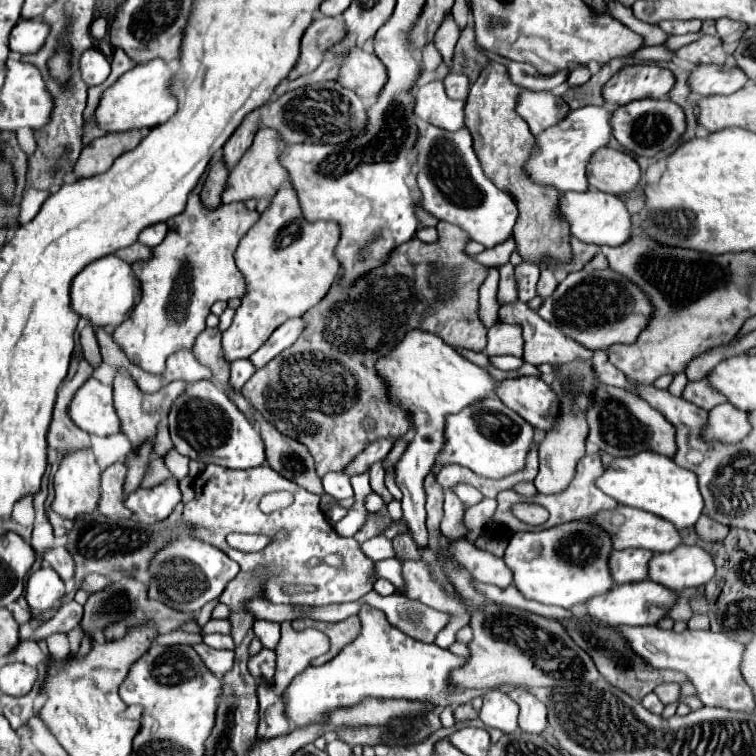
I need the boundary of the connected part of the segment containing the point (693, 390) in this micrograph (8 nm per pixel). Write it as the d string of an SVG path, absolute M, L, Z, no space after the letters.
M705 375L701 381L691 381L687 383L687 387L683 389L683 397L691 403L695 403L697 407L709 411L713 409L715 405L721 405L725 403L727 399L723 397L723 393L719 393L715 387L709 385L709 377Z

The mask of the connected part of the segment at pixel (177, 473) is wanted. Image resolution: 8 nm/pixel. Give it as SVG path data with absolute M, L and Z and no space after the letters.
M169 451L165 457L165 465L169 467L169 471L173 473L175 479L185 479L189 475L189 457L177 453L177 451Z

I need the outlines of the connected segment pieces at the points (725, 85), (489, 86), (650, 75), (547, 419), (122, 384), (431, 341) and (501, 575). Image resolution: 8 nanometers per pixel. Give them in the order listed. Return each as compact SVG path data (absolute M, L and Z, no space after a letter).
M699 65L689 75L689 87L697 95L731 95L747 81L741 69L729 65Z
M489 61L483 71L479 73L477 81L469 89L465 115L467 115L467 129L473 137L473 149L485 167L485 173L497 183L497 187L511 193L519 207L519 217L513 229L513 239L517 243L517 251L523 257L523 261L539 263L543 255L549 255L557 261L567 261L571 257L569 249L569 225L561 217L559 199L561 191L549 185L539 185L533 179L529 179L529 173L525 171L525 161L529 161L529 155L535 149L535 137L531 135L527 123L519 117L515 111L517 97L521 93L521 87L517 87L513 81L509 81L507 67Z
M657 65L623 67L603 89L609 105L621 107L635 99L665 99L675 87L675 75Z
M521 377L501 381L497 387L499 399L521 415L535 429L551 431L555 427L555 407L559 407L553 389L539 377Z
M115 371L113 379L113 389L115 389L115 409L121 419L121 429L123 433L131 439L131 445L137 445L137 441L145 441L145 437L155 437L155 427L161 421L161 413L167 413L173 405L173 401L187 389L185 381L173 381L159 389L157 393L143 393L137 387L137 381L129 377L125 371Z
M421 331L407 333L405 341L397 345L397 351L383 357L377 363L377 369L387 381L391 397L403 405L403 409L411 411L413 425L417 429L417 435L409 443L403 457L397 461L397 485L403 493L403 517L411 529L411 537L417 545L427 547L423 479L431 473L437 455L441 455L445 445L445 419L447 415L459 413L465 407L483 401L485 397L493 397L499 381L493 379L485 369L467 361L453 347L445 345L441 337Z
M455 541L453 555L461 563L465 563L469 573L479 583L491 583L497 587L509 587L513 583L513 571L505 565L505 561L491 555L489 551L477 549L473 543Z

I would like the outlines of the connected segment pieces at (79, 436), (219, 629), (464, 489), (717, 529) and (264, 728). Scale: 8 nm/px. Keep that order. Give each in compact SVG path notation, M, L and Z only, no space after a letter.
M83 359L83 361L79 363L79 371L77 371L77 375L73 377L73 381L65 381L63 387L59 389L59 393L57 393L57 403L55 403L55 409L53 409L53 421L51 421L51 427L49 427L49 433L47 433L49 447L69 451L69 449L81 449L81 447L91 445L91 443L89 443L89 433L81 431L81 429L71 421L71 417L69 417L69 413L67 413L73 395L77 393L77 389L79 389L91 375L93 375L93 365L91 365L87 359Z
M209 619L203 627L203 633L231 633L231 623L229 619Z
M457 485L457 489L453 489L453 491L461 497L461 501L465 501L467 507L479 503L479 491L473 489L471 485Z
M703 513L695 525L695 531L699 533L701 539L705 541L721 541L725 539L725 533L729 531L725 525L721 525L719 521L711 519L707 513Z
M259 685L259 727L257 737L267 741L279 735L291 733L291 723L283 715L283 699L273 693L267 685Z

